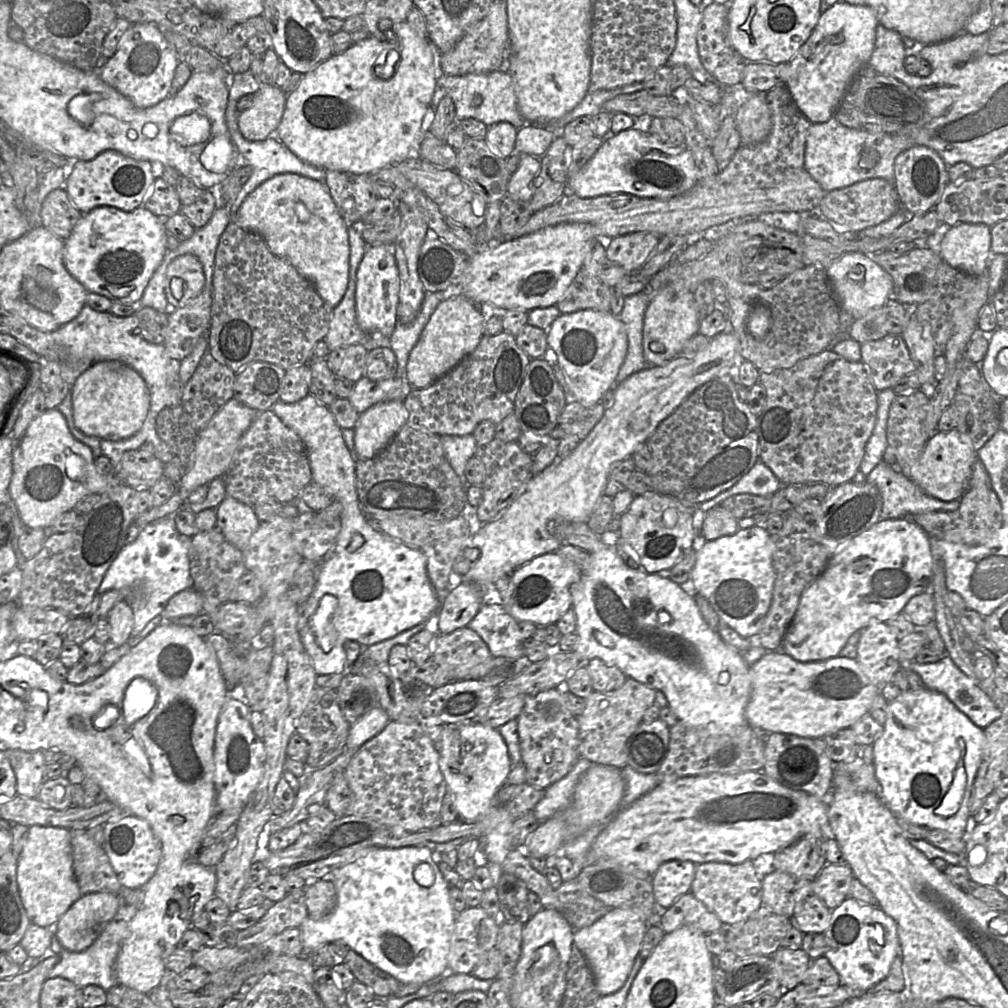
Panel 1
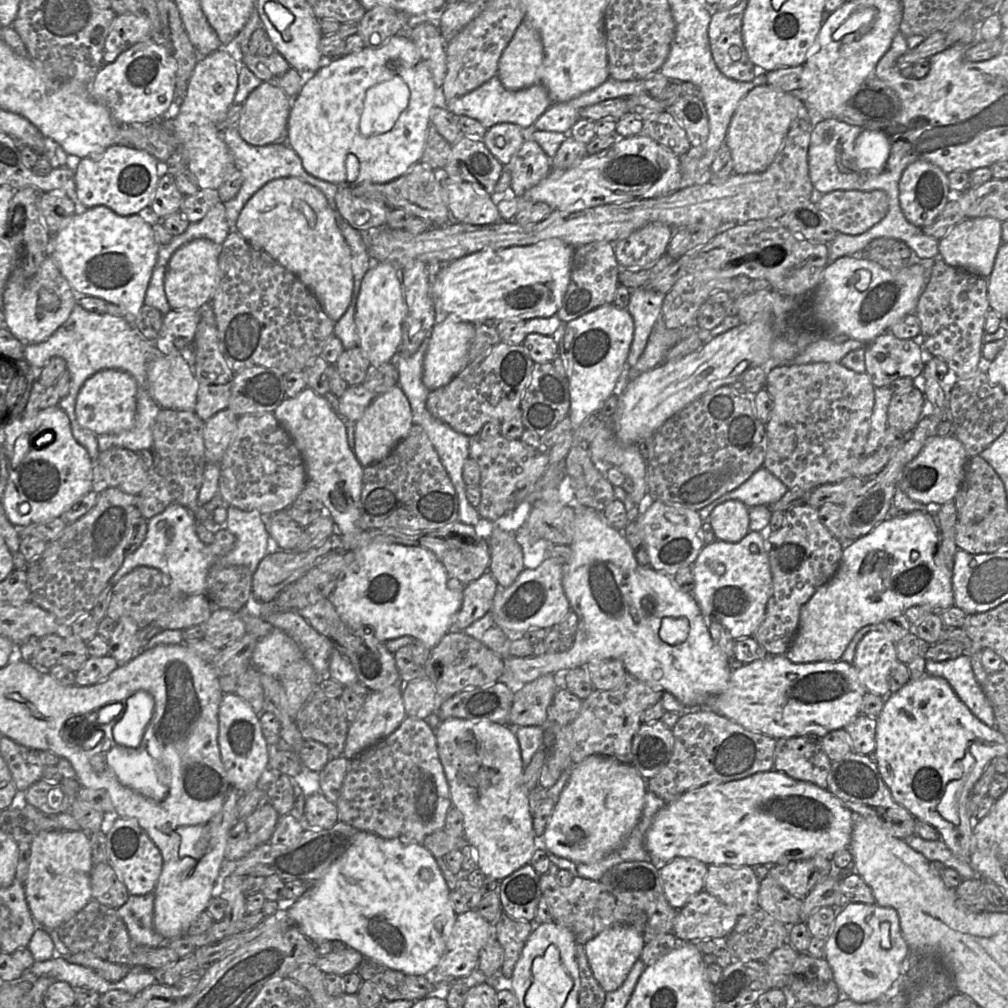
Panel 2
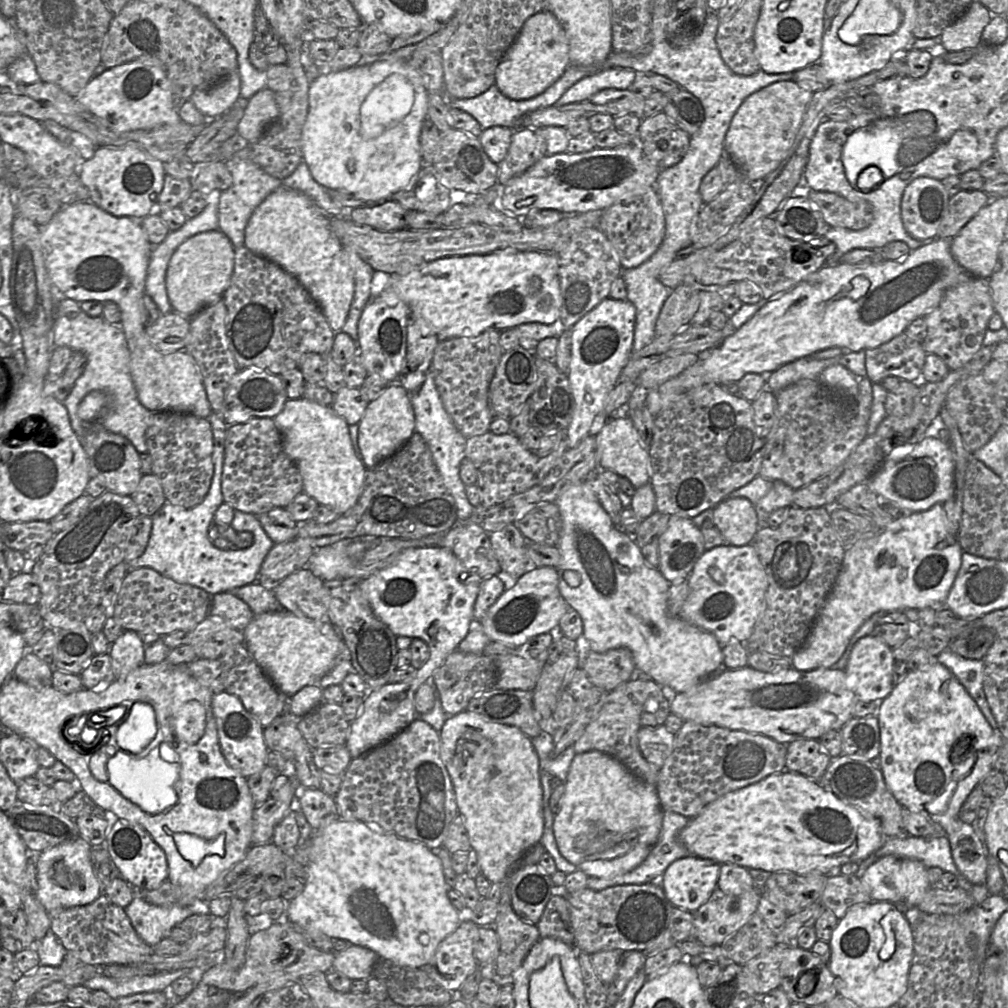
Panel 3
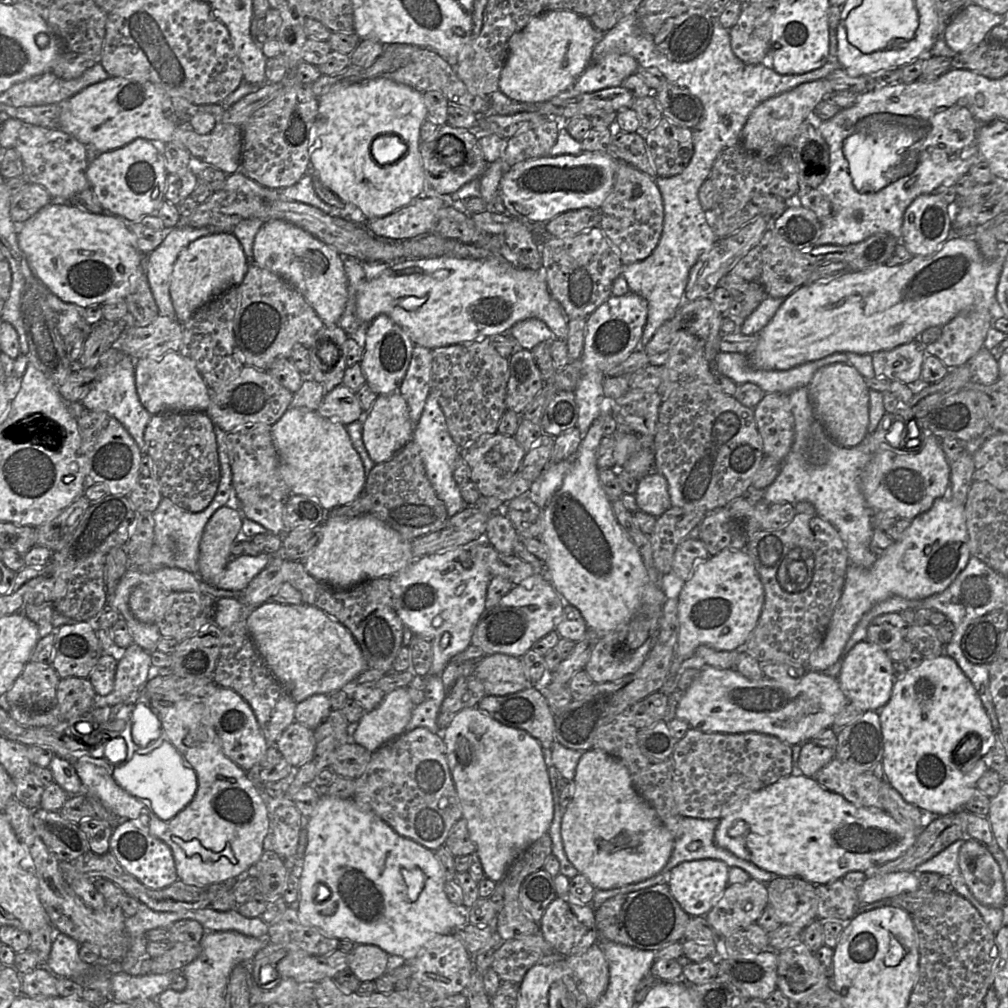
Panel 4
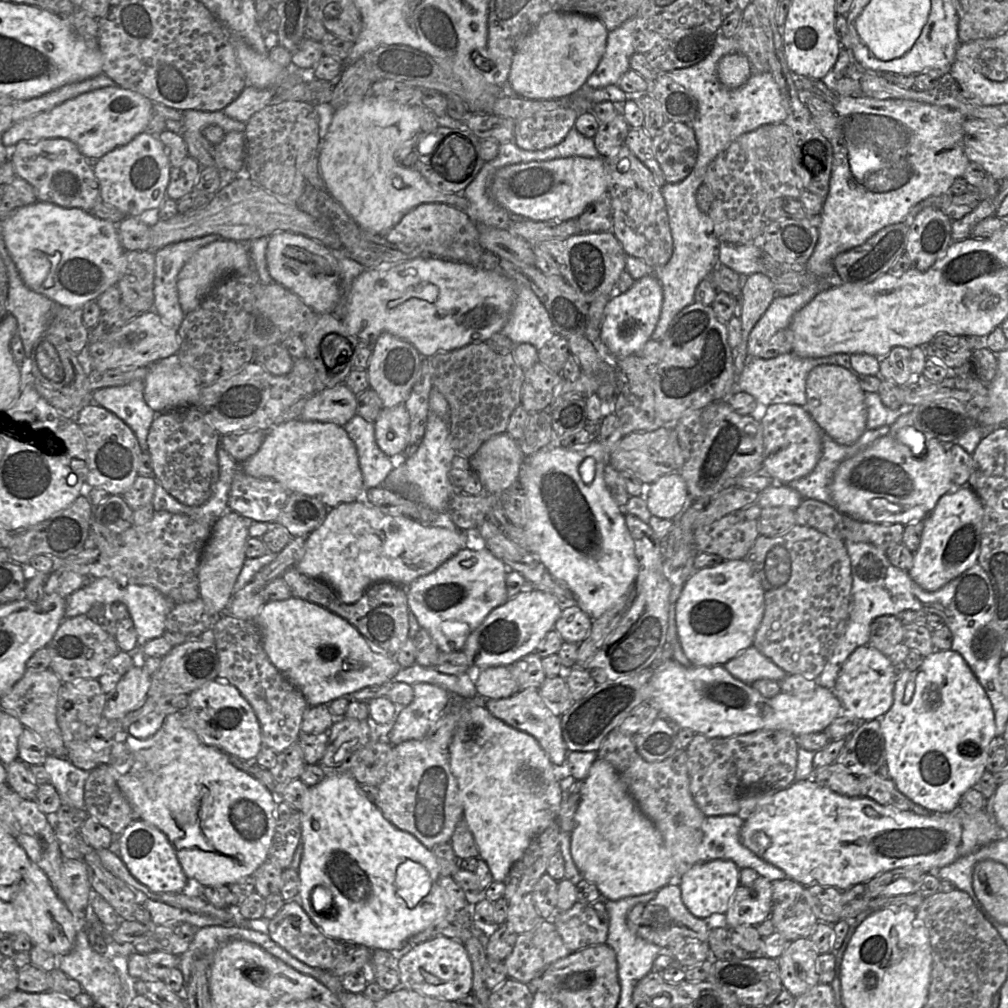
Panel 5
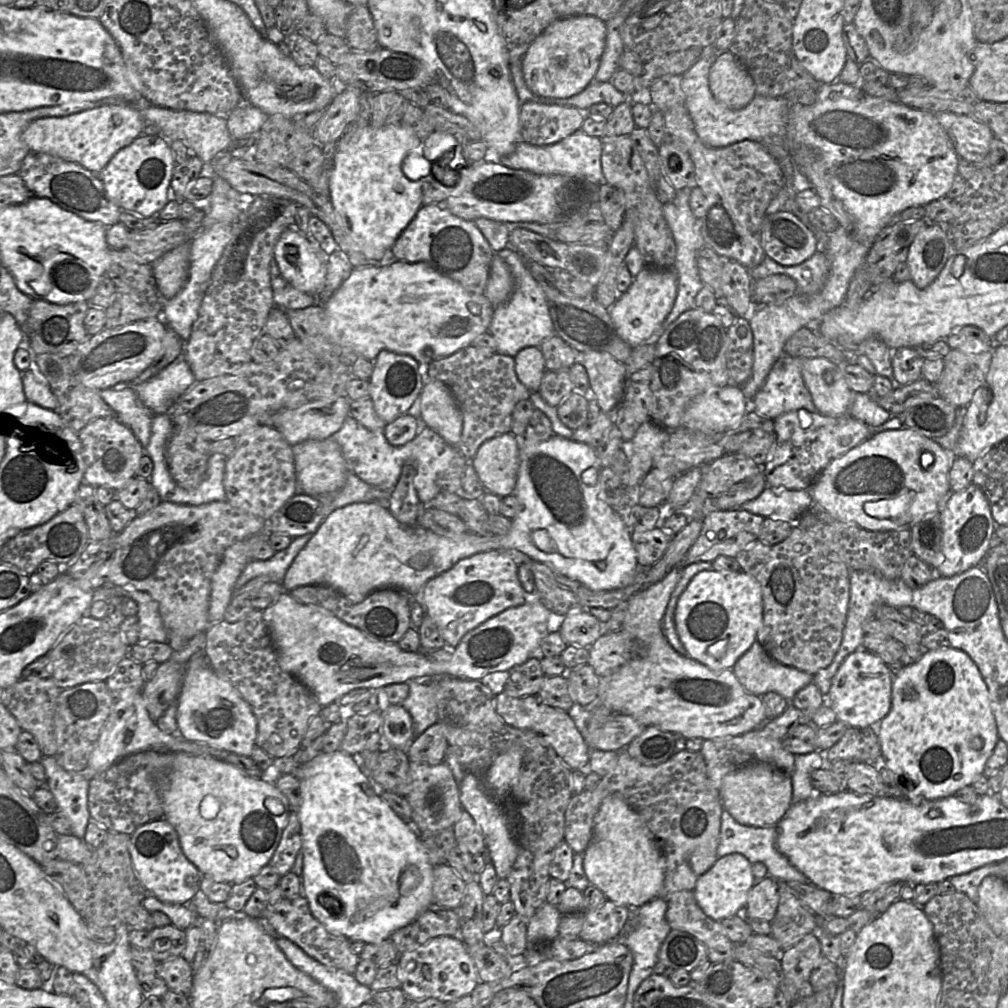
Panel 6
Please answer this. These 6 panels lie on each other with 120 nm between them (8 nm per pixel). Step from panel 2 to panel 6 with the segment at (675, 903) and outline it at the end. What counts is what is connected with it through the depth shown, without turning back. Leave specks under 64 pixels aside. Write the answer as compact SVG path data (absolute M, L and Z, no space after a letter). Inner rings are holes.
M732 853L718 858L714 865L698 878L692 892L705 915L714 921L721 921L737 916L737 912L744 909L753 886L752 864L742 854Z

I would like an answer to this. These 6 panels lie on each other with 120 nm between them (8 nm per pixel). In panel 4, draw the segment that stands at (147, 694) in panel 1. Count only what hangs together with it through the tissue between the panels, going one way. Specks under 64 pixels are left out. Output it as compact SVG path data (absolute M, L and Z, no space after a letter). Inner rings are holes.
M138 701L131 715L131 735L134 743L146 747L161 735L161 722L156 713L145 702Z

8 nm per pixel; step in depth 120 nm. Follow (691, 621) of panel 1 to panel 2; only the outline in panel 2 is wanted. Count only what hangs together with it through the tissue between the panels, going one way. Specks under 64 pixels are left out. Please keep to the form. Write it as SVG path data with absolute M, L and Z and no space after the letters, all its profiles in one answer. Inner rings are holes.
M578 504L574 505L573 509L575 513L574 536L571 544L569 545L572 549L572 556L570 561L563 565L562 585L572 611L574 611L578 616L578 628L574 634L574 644L567 651L557 651L554 653L546 652L545 654L539 656L533 655L528 657L502 658L506 660L506 669L512 673L513 678L518 682L519 685L523 685L532 682L540 676L548 673L563 674L573 668L586 667L586 665L591 661L616 659L623 663L629 675L646 683L653 689L660 691L665 690L665 692L675 696L683 705L690 709L704 708L704 702L706 700L708 700L710 697L721 694L728 687L732 672L731 659L728 659L723 654L719 646L712 640L706 617L701 612L692 593L682 591L676 584L673 576L668 575L667 573L659 572L653 569L651 566L645 567L640 565L635 558L634 550L625 539L623 532L611 527L607 523L602 512L598 512L593 508Z

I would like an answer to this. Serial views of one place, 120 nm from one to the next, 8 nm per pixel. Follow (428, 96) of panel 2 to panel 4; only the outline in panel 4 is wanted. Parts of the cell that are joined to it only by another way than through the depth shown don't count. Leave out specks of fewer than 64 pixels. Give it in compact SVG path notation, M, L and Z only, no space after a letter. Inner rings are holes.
M388 78L335 85L318 98L318 113L310 131L310 170L344 203L360 209L366 220L387 216L407 206L427 190L420 153L420 129L427 116L422 92ZM384 135L398 136L407 145L407 151L398 161L380 165L372 156L371 145Z

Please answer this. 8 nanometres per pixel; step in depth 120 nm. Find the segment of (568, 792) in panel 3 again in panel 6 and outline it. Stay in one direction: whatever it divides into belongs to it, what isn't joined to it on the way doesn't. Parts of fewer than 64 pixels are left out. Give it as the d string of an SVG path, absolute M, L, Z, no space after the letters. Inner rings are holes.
M610 795L601 803L594 818L591 842L582 855L588 881L597 887L607 900L632 909L659 898L665 877L665 859L660 844L641 816L618 796Z

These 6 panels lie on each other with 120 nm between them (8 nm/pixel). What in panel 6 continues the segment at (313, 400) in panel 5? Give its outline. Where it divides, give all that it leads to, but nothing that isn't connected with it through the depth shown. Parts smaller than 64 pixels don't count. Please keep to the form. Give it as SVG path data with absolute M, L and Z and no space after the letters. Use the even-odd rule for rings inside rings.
M347 396L336 400L311 401L293 409L275 413L275 427L291 445L306 440L332 437L350 414Z

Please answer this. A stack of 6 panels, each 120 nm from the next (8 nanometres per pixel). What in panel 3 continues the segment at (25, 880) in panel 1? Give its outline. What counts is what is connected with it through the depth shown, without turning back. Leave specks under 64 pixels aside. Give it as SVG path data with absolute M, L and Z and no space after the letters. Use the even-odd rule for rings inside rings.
M82 837L37 854L37 898L46 911L88 905L102 895L91 860L91 845Z

